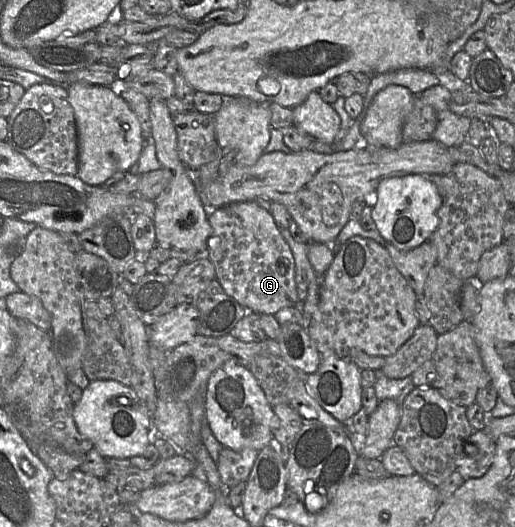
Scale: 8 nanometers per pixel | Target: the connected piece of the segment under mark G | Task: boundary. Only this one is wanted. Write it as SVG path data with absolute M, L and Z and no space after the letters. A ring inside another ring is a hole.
M255 201L228 204L211 210L212 231L206 256L215 268L215 280L248 312L274 315L286 307L300 307L295 280L295 260L270 212Z

